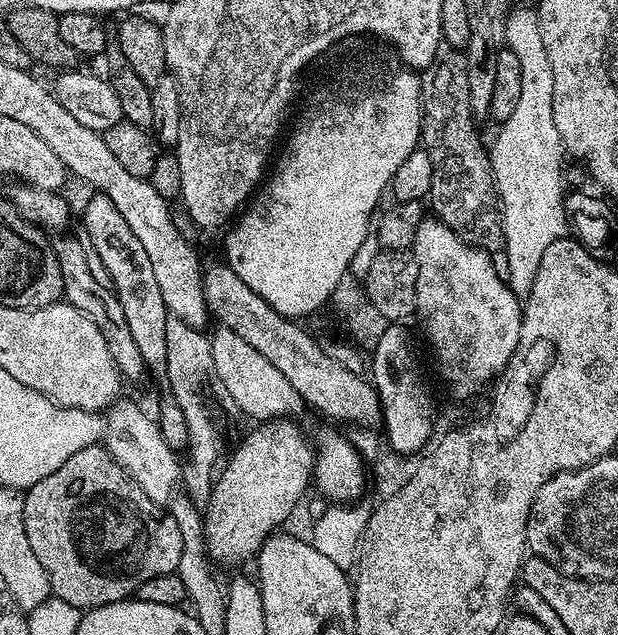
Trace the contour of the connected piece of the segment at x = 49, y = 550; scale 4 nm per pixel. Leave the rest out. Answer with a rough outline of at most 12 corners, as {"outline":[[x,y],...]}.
{"outline":[[103,445],[26,488],[52,596],[122,603],[181,534]]}

